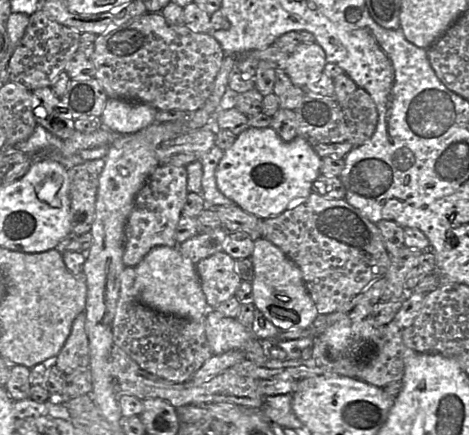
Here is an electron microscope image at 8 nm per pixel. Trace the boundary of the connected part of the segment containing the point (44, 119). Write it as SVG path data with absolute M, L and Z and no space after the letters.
M50 87L32 91L32 109L37 124L58 138L67 139L75 131L75 120L70 117L61 98Z

